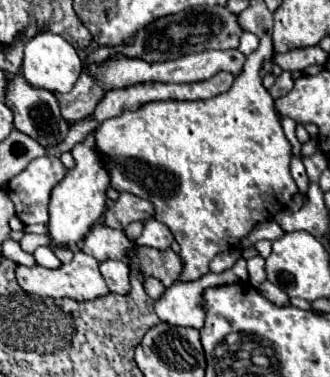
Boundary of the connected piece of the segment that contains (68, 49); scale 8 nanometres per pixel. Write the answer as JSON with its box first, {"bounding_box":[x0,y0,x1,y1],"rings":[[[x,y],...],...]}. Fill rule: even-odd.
{"bounding_box":[22,33,82,93],"rings":[[[38,33],[32,37],[24,47],[24,65],[22,65],[22,77],[38,89],[46,89],[52,93],[68,93],[68,89],[74,87],[76,79],[82,73],[82,61],[76,53],[76,49],[60,35],[54,33]]]}

